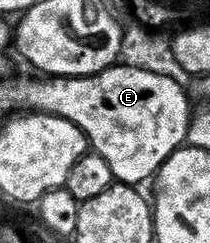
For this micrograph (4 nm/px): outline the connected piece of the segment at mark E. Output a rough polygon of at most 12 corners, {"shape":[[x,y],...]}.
{"shape":[[130,64],[35,76],[119,184],[184,145],[193,109],[170,73]]}

